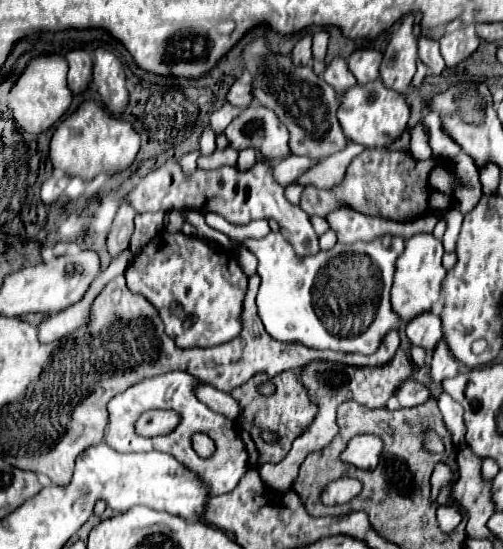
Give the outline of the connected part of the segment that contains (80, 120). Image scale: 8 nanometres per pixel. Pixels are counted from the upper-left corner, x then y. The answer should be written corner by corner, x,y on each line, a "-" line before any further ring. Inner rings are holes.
86,99
56,127
50,141
50,161
54,167
62,167
66,175
78,175
90,181
102,171
126,169
134,161
138,149
140,139
130,123
110,115
102,105
96,105
94,99

